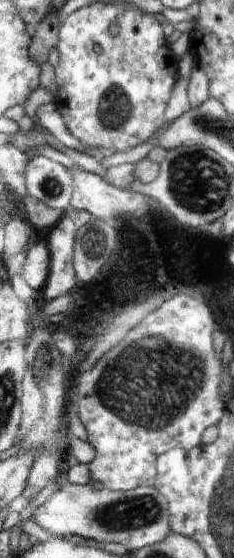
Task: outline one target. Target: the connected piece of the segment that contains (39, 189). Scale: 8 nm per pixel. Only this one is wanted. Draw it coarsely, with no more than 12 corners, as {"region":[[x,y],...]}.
{"region":[[41,156],[25,170],[28,195],[63,213],[69,169]]}

